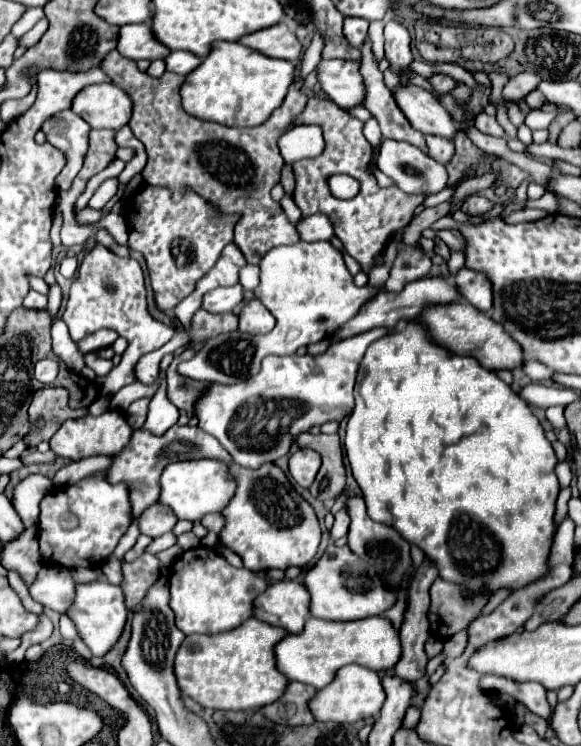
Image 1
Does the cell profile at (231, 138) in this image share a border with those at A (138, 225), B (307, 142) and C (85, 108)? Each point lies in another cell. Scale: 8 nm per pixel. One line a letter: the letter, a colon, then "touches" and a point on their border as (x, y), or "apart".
A: touches (202, 200)
B: touches (278, 145)
C: touches (129, 97)

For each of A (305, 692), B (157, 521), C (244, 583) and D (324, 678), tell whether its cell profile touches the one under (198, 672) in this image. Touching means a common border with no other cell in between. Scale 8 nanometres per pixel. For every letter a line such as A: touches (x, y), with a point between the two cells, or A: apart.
A: touches (278, 699)
B: apart
C: touches (221, 632)
D: touches (276, 661)

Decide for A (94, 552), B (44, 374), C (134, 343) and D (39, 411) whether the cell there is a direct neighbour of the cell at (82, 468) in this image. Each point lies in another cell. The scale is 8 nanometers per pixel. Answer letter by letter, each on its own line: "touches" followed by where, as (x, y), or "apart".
A: touches (79, 480)
B: apart
C: apart
D: apart

